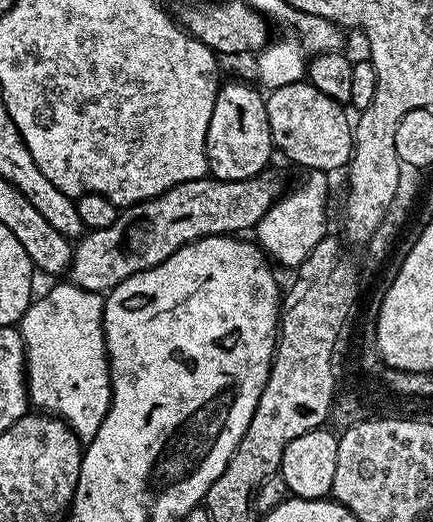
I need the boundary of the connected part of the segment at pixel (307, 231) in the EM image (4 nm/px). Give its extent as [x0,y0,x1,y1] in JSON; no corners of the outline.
[253,171,328,268]

